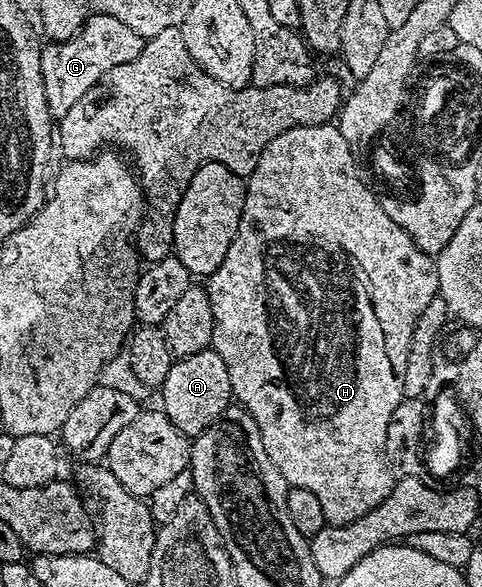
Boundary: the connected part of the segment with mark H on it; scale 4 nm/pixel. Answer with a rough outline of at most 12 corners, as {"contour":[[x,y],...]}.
{"contour":[[332,123],[266,143],[211,348],[330,525],[390,495],[433,254]]}

